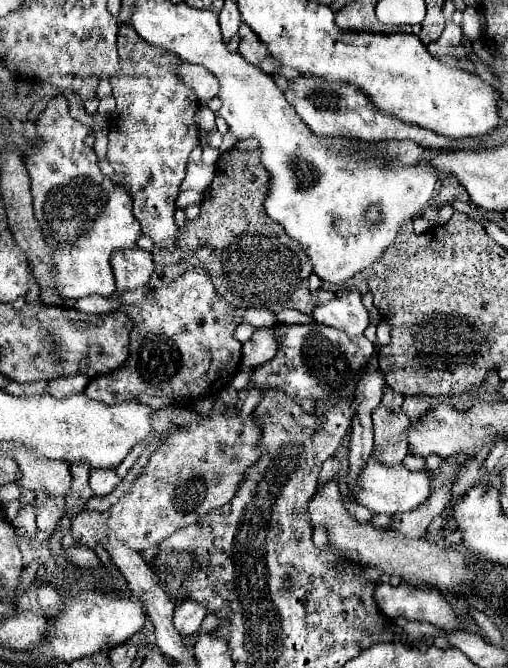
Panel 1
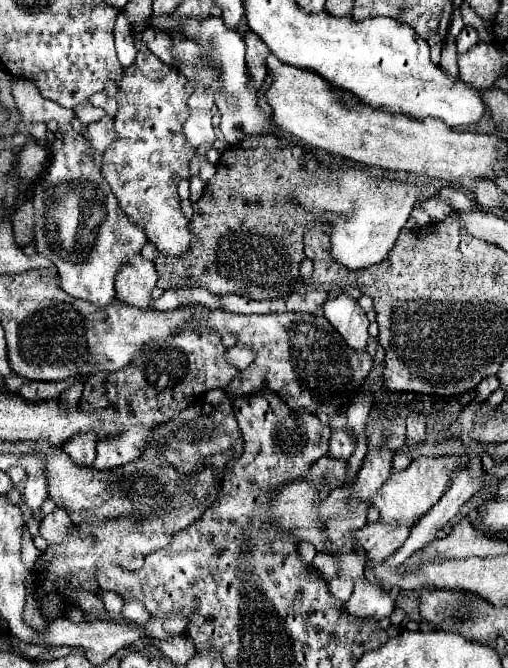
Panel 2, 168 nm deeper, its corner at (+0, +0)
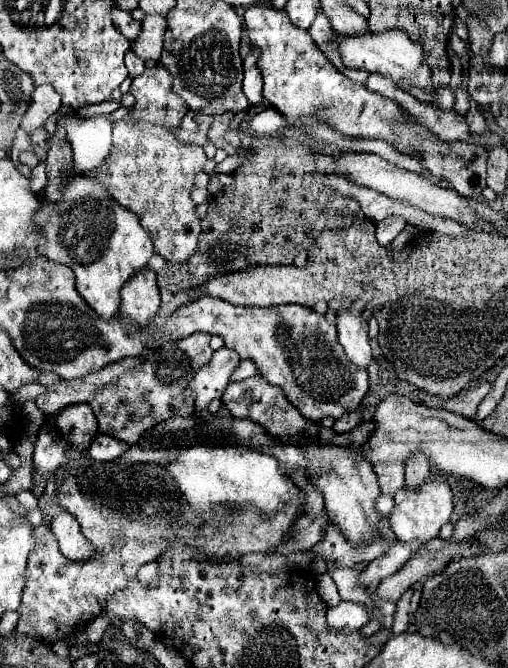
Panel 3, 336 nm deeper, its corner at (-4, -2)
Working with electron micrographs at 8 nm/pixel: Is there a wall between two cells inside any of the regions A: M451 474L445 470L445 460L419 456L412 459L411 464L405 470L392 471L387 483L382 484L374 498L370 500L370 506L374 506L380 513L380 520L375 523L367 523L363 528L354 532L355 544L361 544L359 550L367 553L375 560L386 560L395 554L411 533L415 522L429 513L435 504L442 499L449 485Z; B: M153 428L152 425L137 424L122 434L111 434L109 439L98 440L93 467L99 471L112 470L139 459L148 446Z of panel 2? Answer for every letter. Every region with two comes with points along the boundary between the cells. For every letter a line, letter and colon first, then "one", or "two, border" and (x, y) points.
A: two, border (379, 520), (384, 522), (413, 523)
B: one

